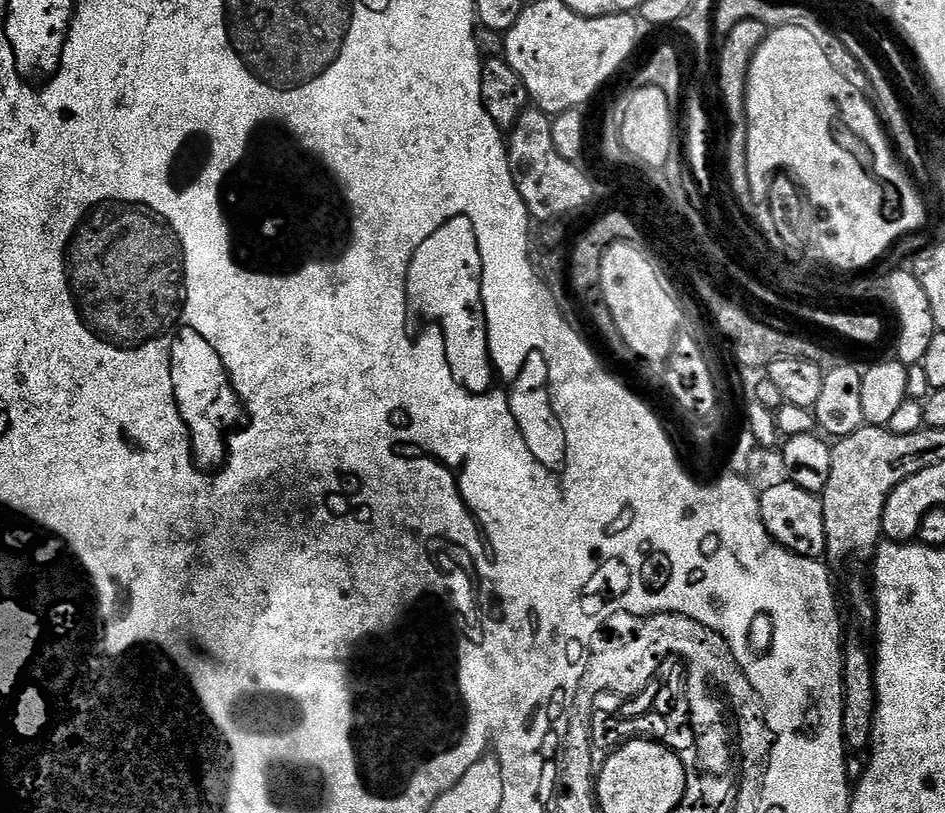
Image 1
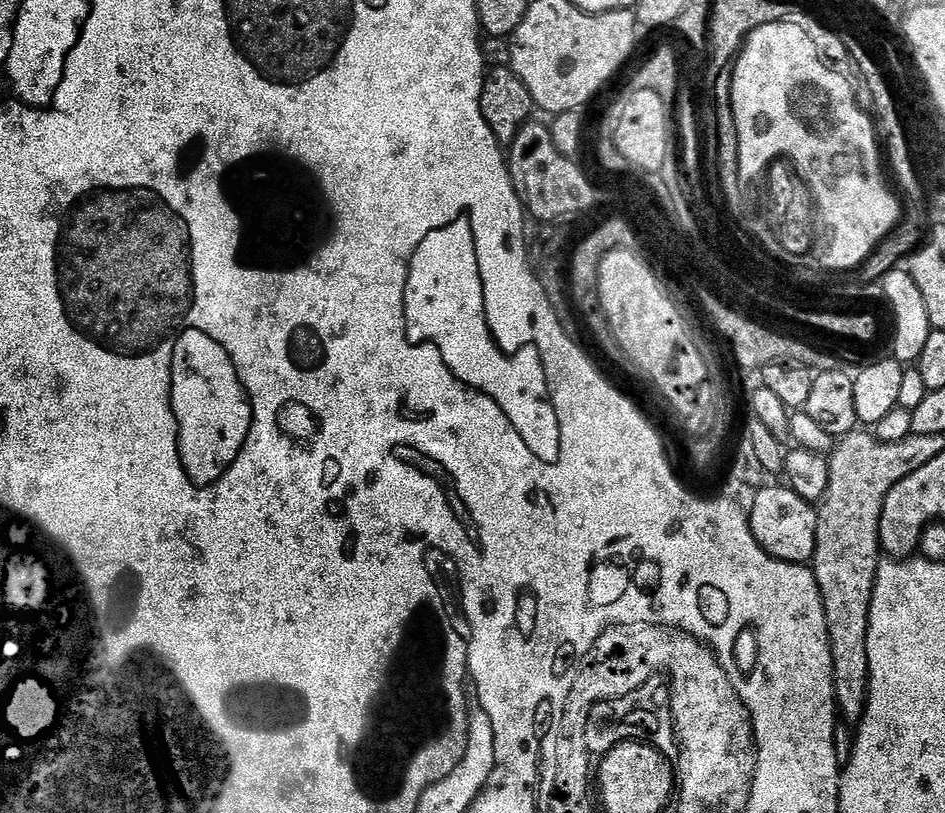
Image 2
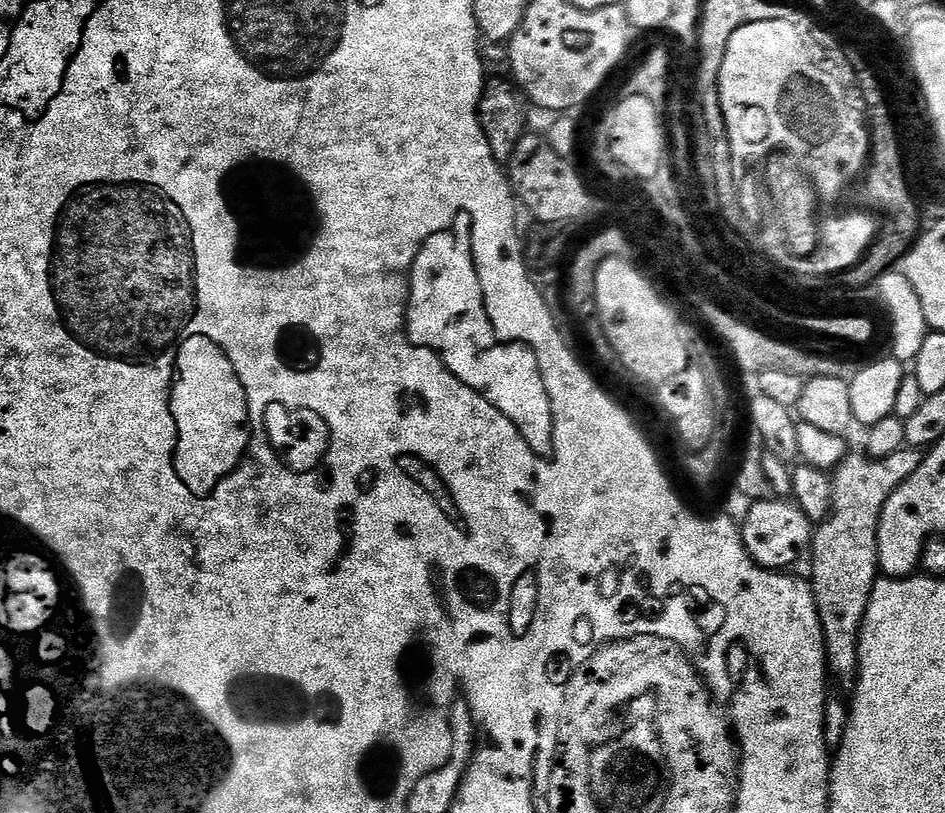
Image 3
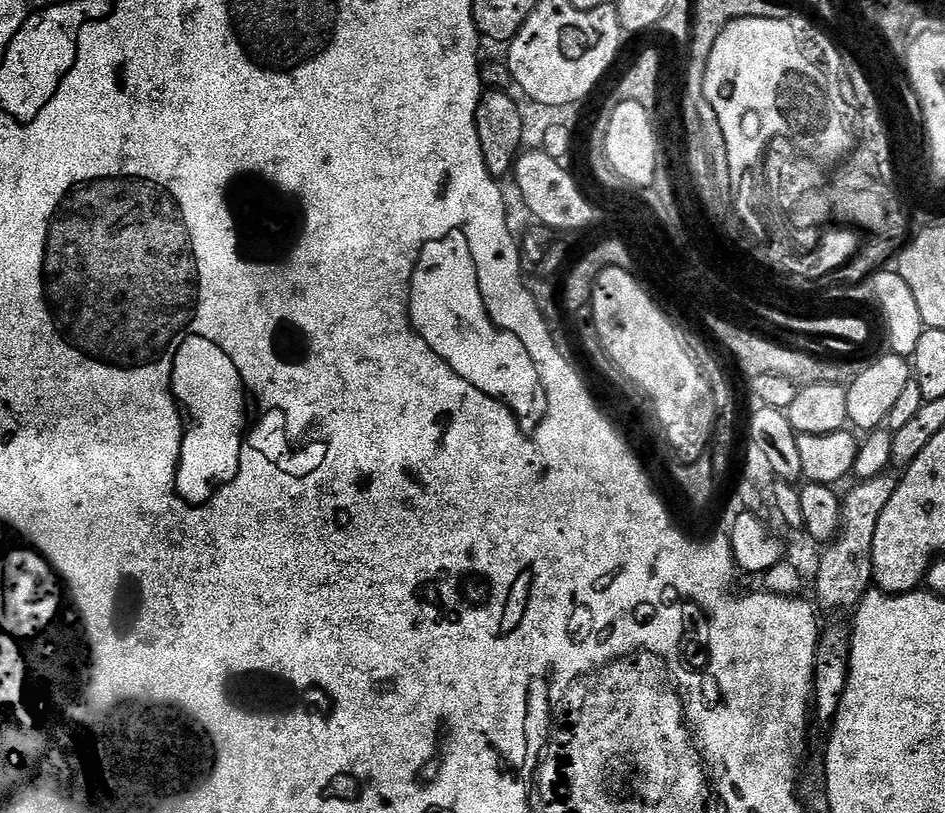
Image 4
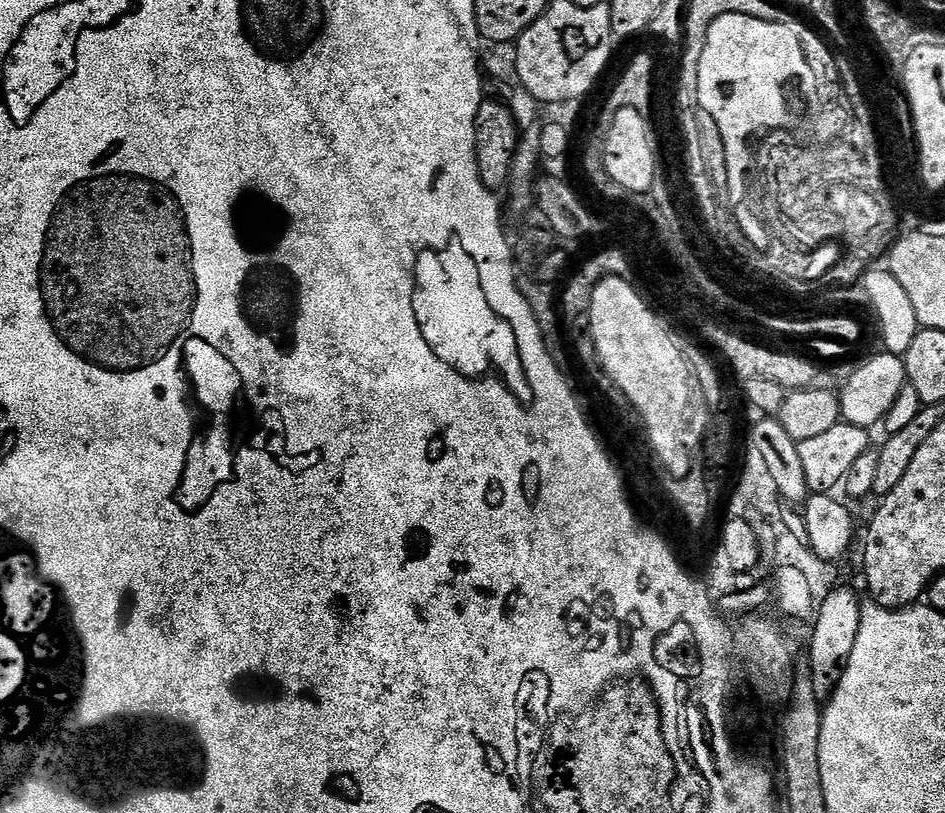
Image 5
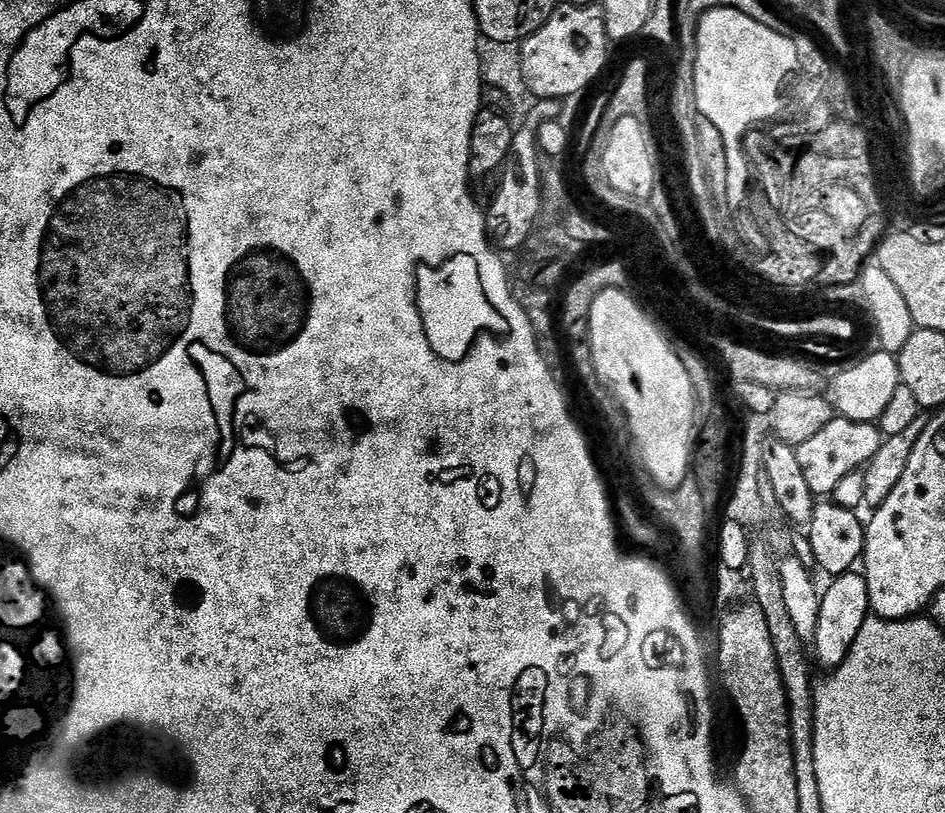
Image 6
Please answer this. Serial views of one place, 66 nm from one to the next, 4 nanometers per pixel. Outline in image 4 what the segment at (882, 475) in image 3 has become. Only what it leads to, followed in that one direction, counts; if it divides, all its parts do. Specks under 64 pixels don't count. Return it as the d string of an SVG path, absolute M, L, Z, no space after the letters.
M892 474L875 476L853 483L848 497L846 495L843 497L840 531L836 539L821 551L821 566L814 581L817 596L815 599L818 604L820 599L821 609L833 608L834 611L840 612L843 608L854 607L856 603L859 605L867 597L874 584L872 579L874 530L878 526L882 510L886 510L886 502L890 502L894 494L897 483L897 477L892 477Z

